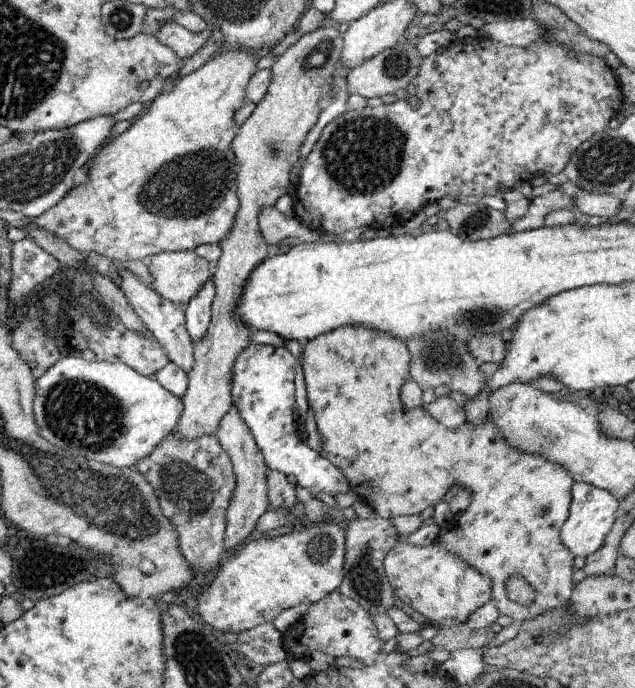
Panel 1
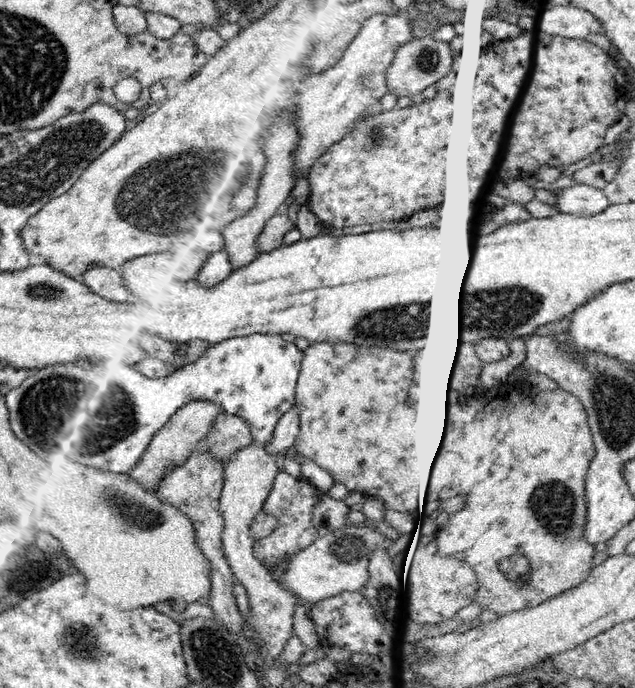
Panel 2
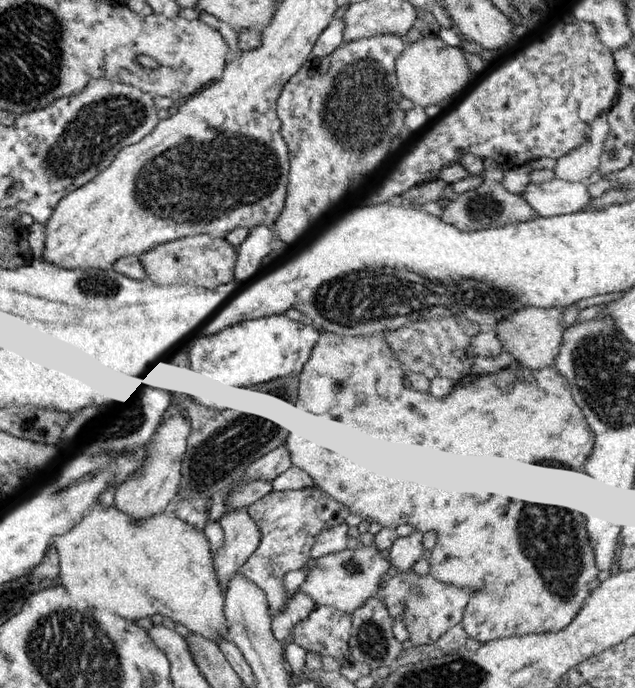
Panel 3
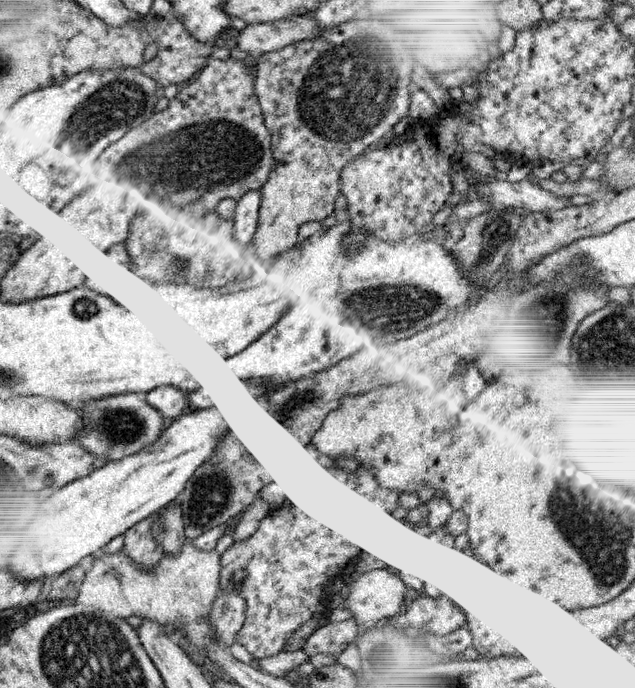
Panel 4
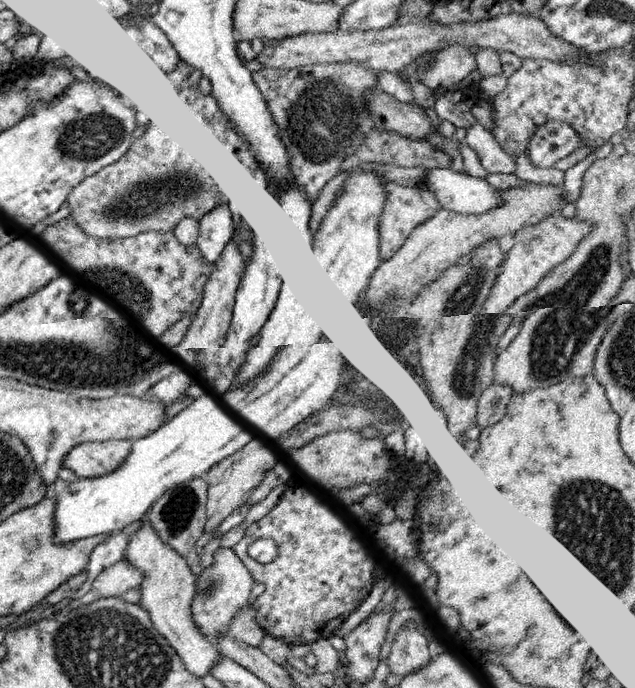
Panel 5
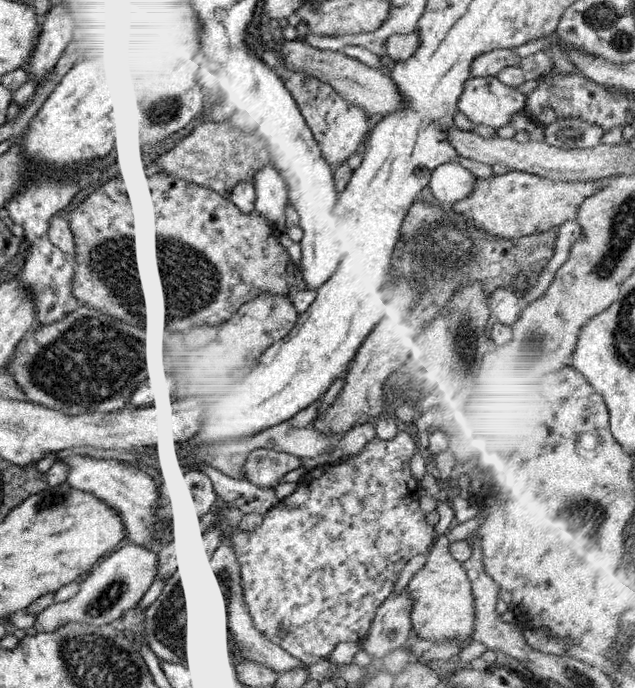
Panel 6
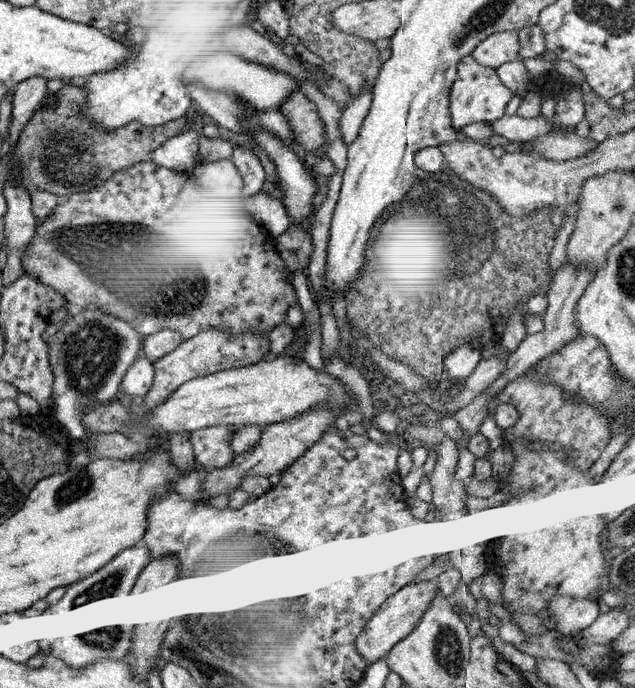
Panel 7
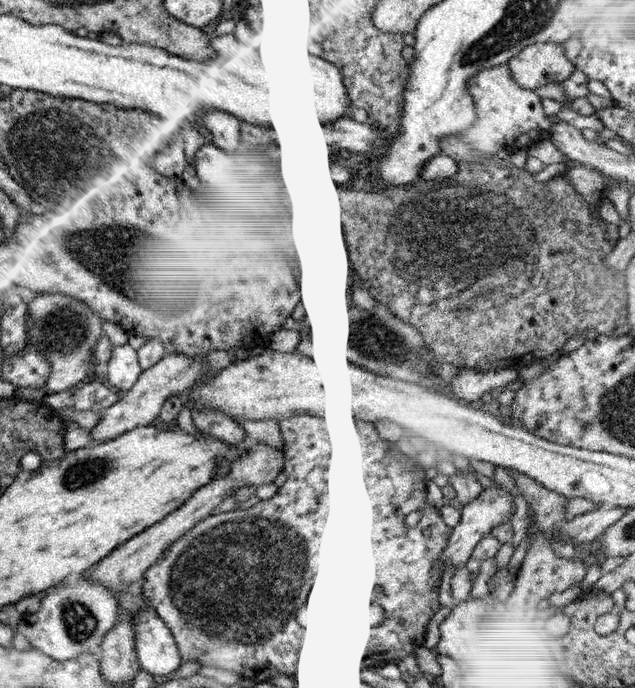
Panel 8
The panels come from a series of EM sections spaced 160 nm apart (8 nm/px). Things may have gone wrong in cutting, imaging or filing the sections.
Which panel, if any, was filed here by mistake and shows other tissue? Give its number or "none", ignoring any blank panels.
none

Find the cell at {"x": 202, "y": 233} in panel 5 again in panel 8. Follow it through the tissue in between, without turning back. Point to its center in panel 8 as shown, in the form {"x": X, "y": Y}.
{"x": 226, "y": 131}

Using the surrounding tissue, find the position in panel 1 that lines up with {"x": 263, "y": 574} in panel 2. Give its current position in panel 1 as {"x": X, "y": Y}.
{"x": 258, "y": 579}

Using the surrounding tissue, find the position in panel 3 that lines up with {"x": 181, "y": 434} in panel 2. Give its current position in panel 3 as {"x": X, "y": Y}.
{"x": 178, "y": 436}

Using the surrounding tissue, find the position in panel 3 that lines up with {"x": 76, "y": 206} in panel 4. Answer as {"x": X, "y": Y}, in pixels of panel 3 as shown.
{"x": 73, "y": 205}

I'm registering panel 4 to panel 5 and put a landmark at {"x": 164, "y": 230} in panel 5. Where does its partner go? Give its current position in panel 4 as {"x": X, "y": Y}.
{"x": 202, "y": 193}

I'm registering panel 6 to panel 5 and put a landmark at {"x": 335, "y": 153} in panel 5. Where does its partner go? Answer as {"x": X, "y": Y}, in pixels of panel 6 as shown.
{"x": 358, "y": 146}

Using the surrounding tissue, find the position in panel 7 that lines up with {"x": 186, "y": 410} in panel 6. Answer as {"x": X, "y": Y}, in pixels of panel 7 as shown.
{"x": 174, "y": 401}

